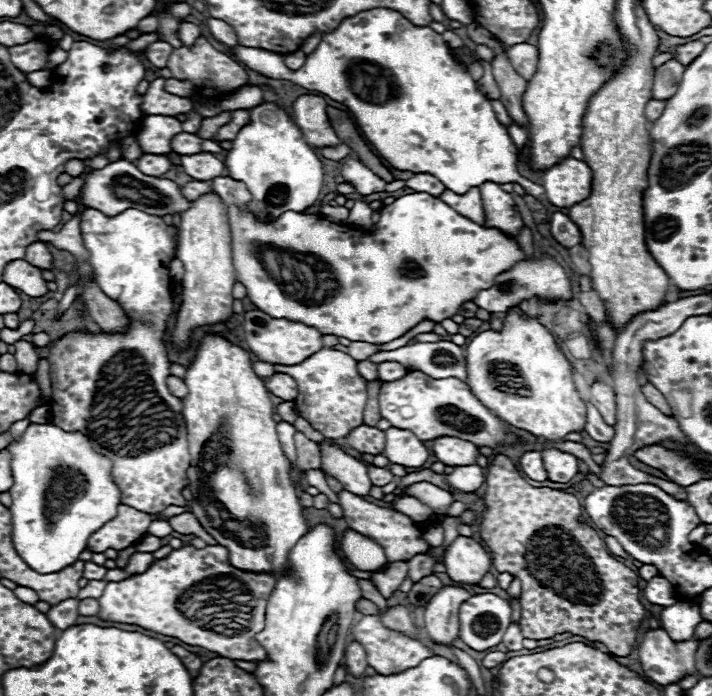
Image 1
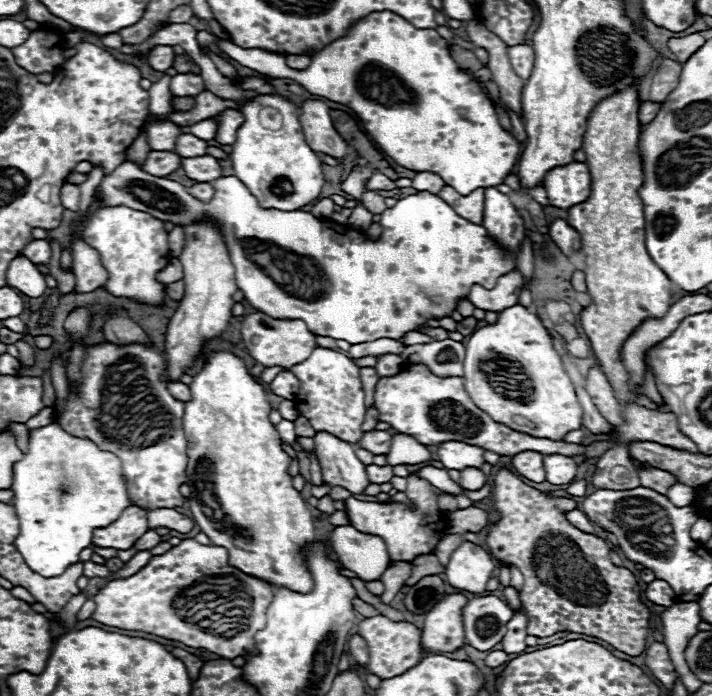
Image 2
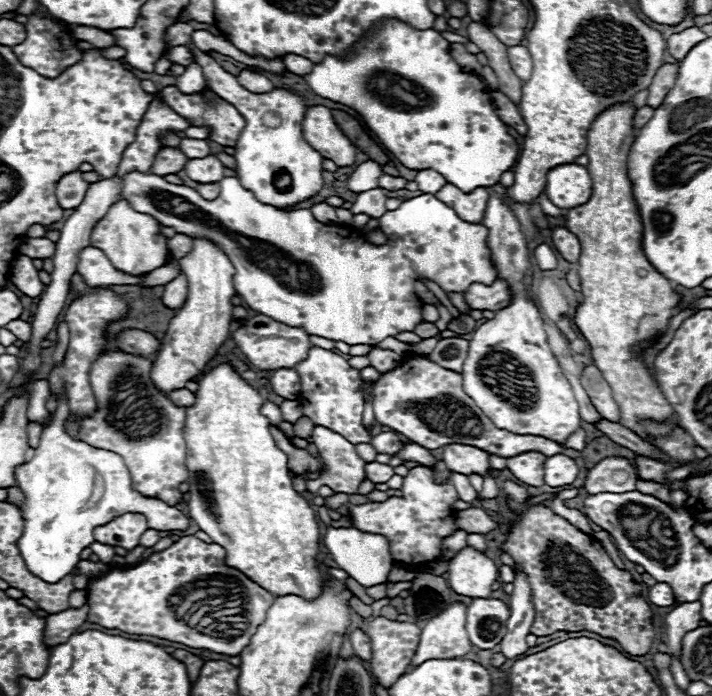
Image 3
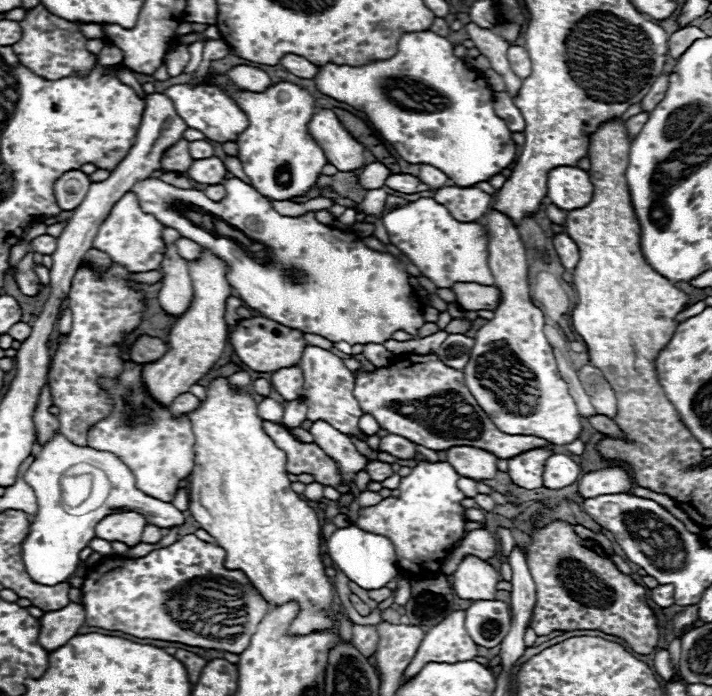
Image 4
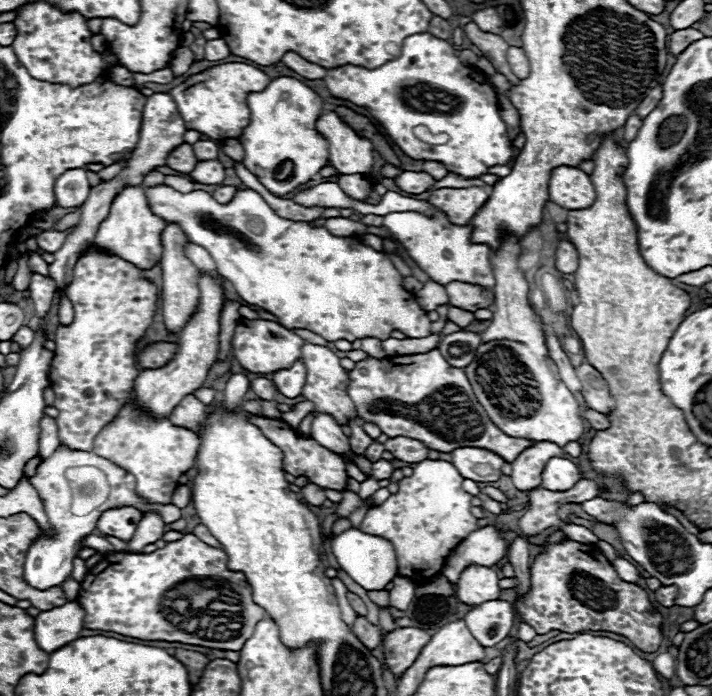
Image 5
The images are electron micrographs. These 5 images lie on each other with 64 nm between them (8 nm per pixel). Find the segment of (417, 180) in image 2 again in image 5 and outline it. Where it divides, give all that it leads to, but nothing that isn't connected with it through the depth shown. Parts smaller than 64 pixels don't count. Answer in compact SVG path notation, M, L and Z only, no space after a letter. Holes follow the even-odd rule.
M424 162L424 172L432 174L436 180L440 180L440 178L444 178L448 174L446 166L442 166L440 162Z

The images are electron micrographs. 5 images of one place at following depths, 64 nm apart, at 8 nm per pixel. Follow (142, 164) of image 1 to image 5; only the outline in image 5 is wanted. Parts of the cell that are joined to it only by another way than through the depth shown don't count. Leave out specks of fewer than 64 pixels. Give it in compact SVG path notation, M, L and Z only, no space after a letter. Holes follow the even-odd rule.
M186 142L180 144L178 148L174 148L166 160L166 166L170 166L176 172L182 172L182 174L190 174L196 164L198 164L198 158L196 158L192 146Z

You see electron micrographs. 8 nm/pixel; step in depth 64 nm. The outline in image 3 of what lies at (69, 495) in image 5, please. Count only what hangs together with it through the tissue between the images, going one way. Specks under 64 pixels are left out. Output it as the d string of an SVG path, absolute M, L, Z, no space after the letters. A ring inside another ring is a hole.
M61 395L53 414L52 426L42 430L40 444L28 464L16 468L16 484L26 494L24 534L18 540L26 568L44 582L58 582L74 572L80 562L80 552L94 542L94 528L110 522L126 510L146 514L154 530L186 530L188 516L158 498L146 498L132 488L130 472L122 458L114 452L94 448L82 440L72 440L64 432L64 420L69 415L67 398Z

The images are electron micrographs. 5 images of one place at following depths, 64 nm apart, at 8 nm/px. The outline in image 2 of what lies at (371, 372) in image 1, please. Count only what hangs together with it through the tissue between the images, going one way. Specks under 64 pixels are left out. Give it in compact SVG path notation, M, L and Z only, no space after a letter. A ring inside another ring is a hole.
M362 368L360 370L360 378L362 378L362 384L364 384L366 408L368 408L368 406L374 404L374 388L376 388L376 382L380 380L380 374L374 368Z

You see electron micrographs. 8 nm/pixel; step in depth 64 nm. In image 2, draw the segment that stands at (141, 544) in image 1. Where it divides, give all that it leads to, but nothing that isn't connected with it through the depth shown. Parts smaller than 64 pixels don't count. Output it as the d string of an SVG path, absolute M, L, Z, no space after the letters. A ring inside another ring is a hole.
M148 530L146 534L142 534L142 536L138 538L138 542L134 544L134 548L136 548L136 550L150 550L150 548L154 548L158 542L162 542L162 536L156 534L154 530Z

